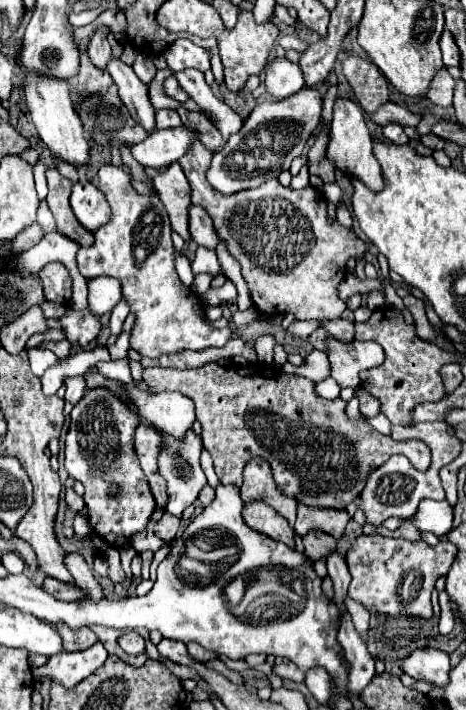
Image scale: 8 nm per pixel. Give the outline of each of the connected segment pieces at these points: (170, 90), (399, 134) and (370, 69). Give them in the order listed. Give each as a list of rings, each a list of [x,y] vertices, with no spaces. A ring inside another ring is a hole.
[[[167,77],[167,79],[163,81],[163,91],[165,91],[167,97],[171,97],[171,99],[175,99],[175,101],[179,101],[179,103],[187,103],[187,101],[191,99],[191,97],[179,87],[179,83],[177,83],[175,77]]]
[[[389,123],[383,127],[383,137],[387,141],[391,141],[393,145],[407,145],[409,143],[409,137],[403,133],[403,127],[397,125],[397,123]]]
[[[349,55],[343,61],[343,75],[347,77],[365,113],[373,113],[373,109],[379,109],[389,101],[387,79],[375,65],[369,65],[365,59]]]

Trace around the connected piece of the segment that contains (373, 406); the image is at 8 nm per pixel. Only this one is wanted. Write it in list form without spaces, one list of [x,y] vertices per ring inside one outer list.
[[[361,389],[359,391],[359,401],[361,401],[361,415],[363,417],[375,417],[375,415],[379,415],[381,413],[381,403],[379,403],[379,399],[375,399],[369,391],[365,391],[365,389]]]

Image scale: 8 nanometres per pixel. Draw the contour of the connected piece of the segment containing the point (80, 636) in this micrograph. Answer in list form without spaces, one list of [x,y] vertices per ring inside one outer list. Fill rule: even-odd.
[[[59,623],[57,631],[65,637],[65,651],[81,651],[97,643],[97,635],[91,629],[69,629],[65,623]]]

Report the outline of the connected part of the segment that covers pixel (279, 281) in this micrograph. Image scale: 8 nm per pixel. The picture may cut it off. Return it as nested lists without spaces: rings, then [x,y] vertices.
[[[193,145],[193,149],[189,149],[189,153],[181,157],[179,163],[193,189],[191,193],[193,205],[203,207],[211,215],[219,237],[227,245],[227,251],[241,265],[241,273],[247,281],[253,305],[259,309],[259,313],[269,317],[281,313],[293,313],[297,319],[339,319],[341,313],[347,309],[347,305],[337,297],[337,285],[345,279],[347,261],[363,257],[367,249],[365,241],[359,239],[353,229],[345,229],[339,223],[329,225],[327,203],[321,189],[315,189],[311,185],[305,189],[291,189],[281,185],[277,179],[269,179],[257,189],[225,197],[217,193],[205,177],[209,161],[211,153],[203,145]]]

